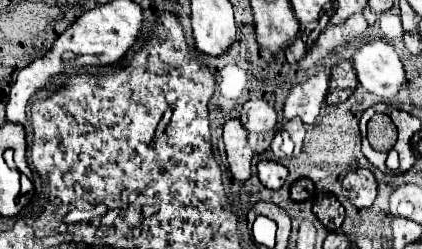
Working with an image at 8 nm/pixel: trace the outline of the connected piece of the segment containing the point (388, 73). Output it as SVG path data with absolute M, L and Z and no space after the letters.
M373 40L353 52L353 68L359 84L385 100L395 96L405 82L403 64L391 44Z

